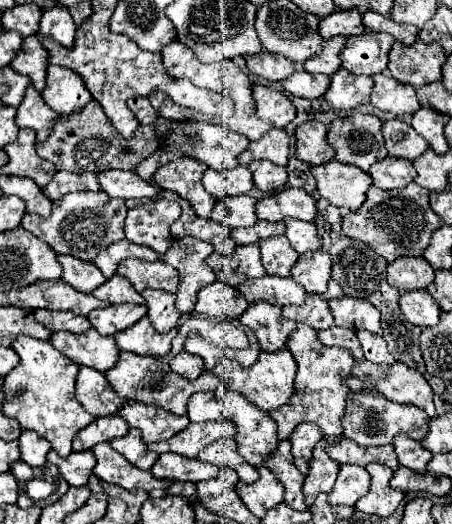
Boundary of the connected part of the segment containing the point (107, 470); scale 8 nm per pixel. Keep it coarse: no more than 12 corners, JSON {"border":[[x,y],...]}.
{"border":[[108,442],[96,444],[94,474],[126,490],[166,490],[158,480],[134,468]]}

